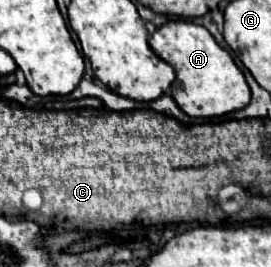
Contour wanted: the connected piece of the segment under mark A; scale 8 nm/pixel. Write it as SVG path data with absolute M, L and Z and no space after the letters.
M168 20L150 36L150 46L156 56L174 68L176 80L172 82L170 92L188 116L212 118L248 106L250 88L242 70L236 66L232 56L218 46L214 36L204 26L186 20Z

